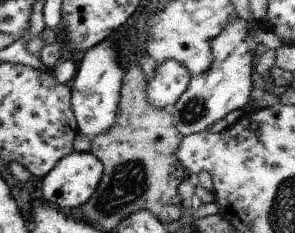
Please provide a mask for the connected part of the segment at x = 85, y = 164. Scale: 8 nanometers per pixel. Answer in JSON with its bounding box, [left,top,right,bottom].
[41,152,104,212]

